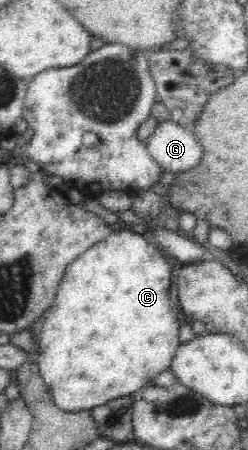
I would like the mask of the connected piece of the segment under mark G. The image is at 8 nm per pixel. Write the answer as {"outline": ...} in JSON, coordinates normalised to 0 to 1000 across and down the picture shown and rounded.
{"outline":[[[694,264],[629,278],[585,327],[613,356],[690,384],[774,373],[815,351],[815,329],[774,291],[734,284]]]}

